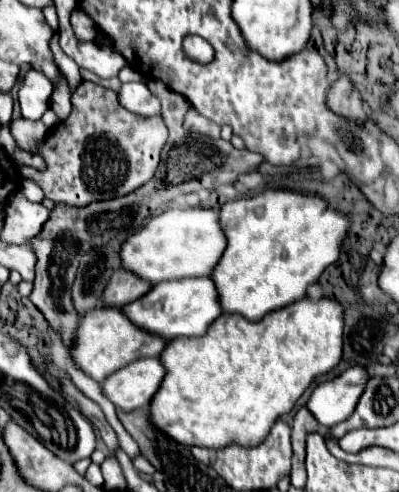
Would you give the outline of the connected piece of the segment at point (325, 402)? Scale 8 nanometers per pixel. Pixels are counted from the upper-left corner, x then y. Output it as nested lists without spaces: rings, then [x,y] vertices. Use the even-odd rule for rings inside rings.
[[[353,365],[339,377],[317,385],[307,401],[307,407],[323,427],[333,427],[341,421],[347,421],[355,411],[367,381],[367,367]]]

